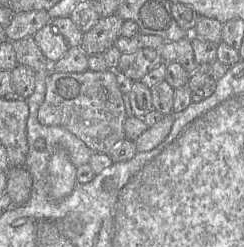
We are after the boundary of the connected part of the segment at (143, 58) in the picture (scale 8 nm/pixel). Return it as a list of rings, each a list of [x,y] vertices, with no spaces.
[[[143,48],[131,53],[122,53],[116,72],[121,72],[133,81],[141,80],[163,62],[158,50]]]

